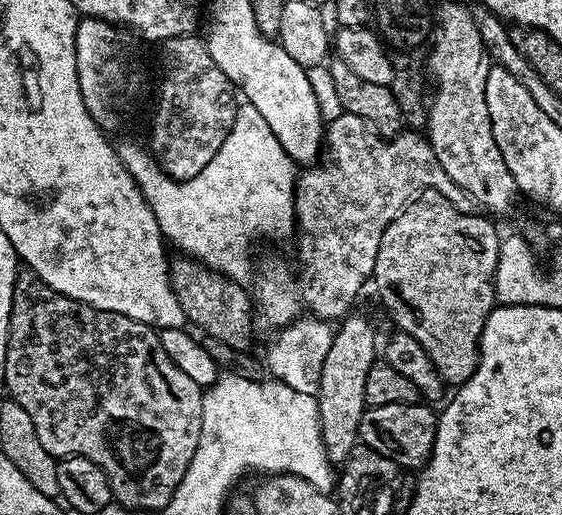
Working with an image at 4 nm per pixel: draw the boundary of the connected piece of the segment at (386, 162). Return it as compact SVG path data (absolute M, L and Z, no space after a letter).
M343 113L338 119L330 121L324 131L323 153L319 161L300 171L295 187L295 243L297 258L301 261L301 267L297 270L300 276L292 278L288 264L281 258L273 258L256 267L255 306L260 317L262 314L276 328L290 325L306 312L322 320L344 319L354 309L353 301L364 288L365 281L368 283L373 277L375 256L379 256L379 240L383 240L387 224L398 218L406 204L417 195L424 190L436 189L444 192L455 208L467 211L474 209L473 199L455 184L455 180L451 180L451 176L447 176L447 172L443 172L439 160L435 160L435 152L424 133L402 132L388 139L381 137L367 120L354 114Z

